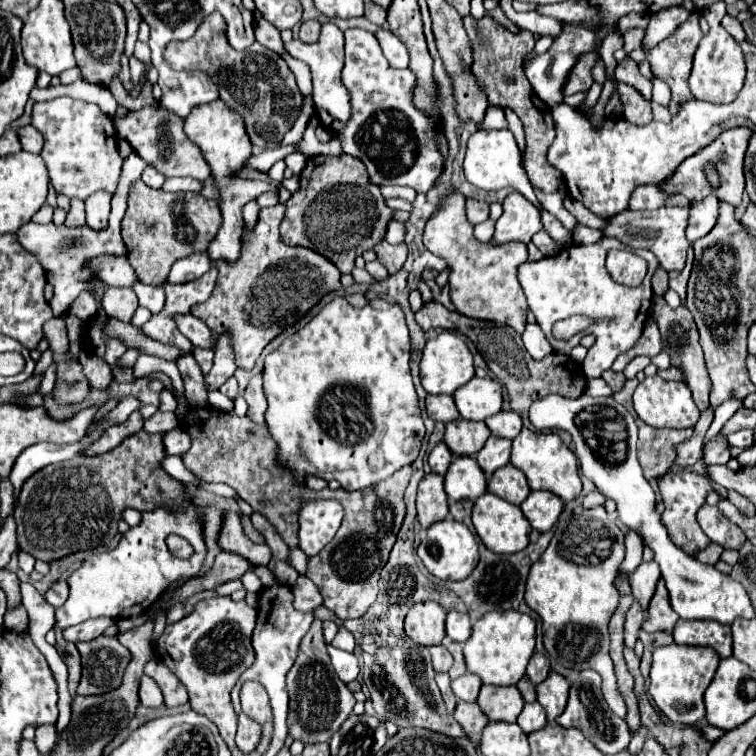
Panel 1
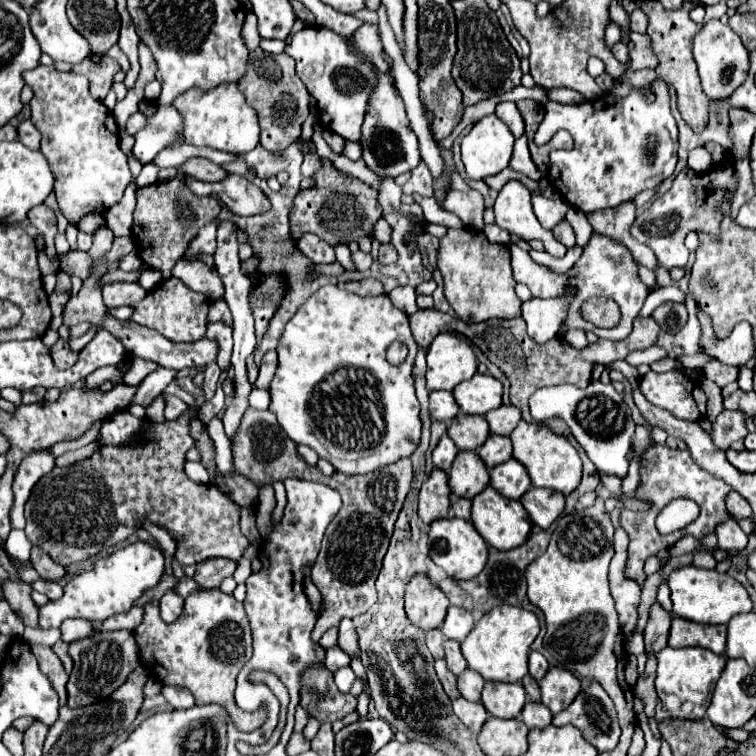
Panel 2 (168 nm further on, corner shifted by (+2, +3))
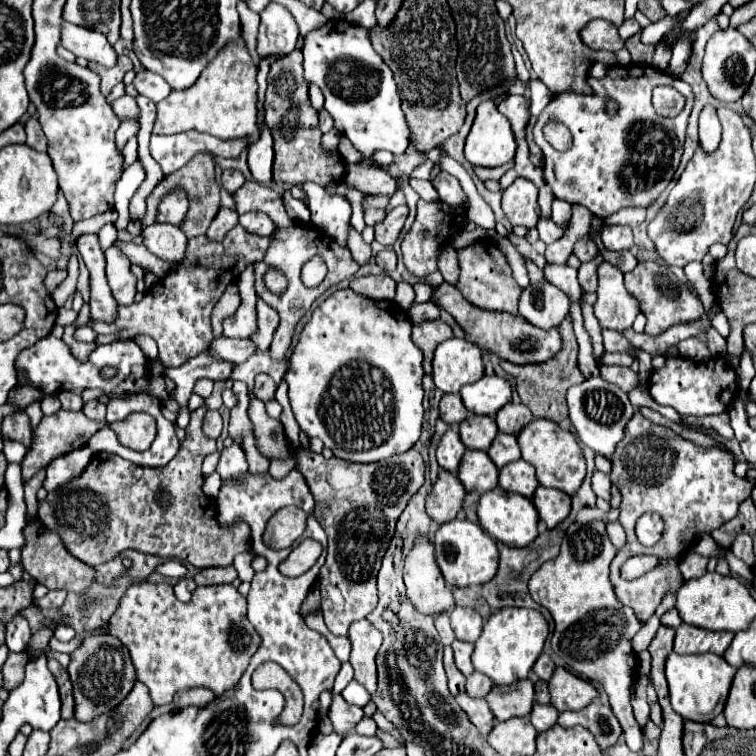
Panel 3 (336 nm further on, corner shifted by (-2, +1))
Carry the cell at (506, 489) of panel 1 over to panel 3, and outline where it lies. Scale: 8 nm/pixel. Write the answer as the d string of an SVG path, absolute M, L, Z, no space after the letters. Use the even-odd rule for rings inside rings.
M515 460L499 470L499 486L507 492L531 498L539 486L535 478L535 468L525 460Z

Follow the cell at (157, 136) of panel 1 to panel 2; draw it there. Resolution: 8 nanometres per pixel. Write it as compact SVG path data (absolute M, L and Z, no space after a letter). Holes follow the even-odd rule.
M191 158L189 162L181 164L179 168L185 174L189 174L191 178L199 178L199 180L205 180L205 182L219 182L219 180L227 178L227 172L207 158Z

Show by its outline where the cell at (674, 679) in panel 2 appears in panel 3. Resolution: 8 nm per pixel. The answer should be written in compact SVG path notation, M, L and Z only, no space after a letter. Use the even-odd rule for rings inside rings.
M671 652L665 662L665 676L669 682L669 698L671 698L673 710L681 714L681 718L685 720L711 722L717 714L723 712L723 702L727 700L729 686L735 672L737 670L729 666L723 656L717 656L717 654L679 656Z

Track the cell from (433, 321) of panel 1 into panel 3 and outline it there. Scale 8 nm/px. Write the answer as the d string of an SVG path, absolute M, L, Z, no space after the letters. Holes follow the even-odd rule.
M435 320L435 322L419 322L413 324L412 335L415 346L419 346L423 350L423 368L425 374L431 374L431 360L433 360L433 350L437 348L439 342L453 338L453 330L443 322L443 320Z

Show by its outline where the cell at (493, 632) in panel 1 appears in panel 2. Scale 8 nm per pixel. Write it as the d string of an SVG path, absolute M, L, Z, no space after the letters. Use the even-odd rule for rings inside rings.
M499 606L487 612L463 640L461 652L469 668L477 670L485 680L519 682L527 674L527 658L533 640L539 634L539 620L533 612L517 606Z

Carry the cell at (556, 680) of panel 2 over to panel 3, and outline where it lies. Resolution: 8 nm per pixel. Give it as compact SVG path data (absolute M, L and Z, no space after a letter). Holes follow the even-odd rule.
M557 668L553 678L549 680L551 704L559 710L581 710L593 698L597 698L597 690L591 682L581 680L579 676L567 672L565 668Z

